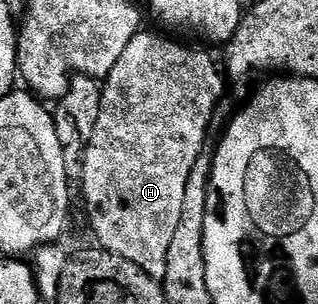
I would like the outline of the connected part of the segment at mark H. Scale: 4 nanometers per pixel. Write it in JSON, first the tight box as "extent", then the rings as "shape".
{"extent":[82,30,225,281],"shape":[[[141,30],[134,38],[130,38],[130,46],[122,58],[118,58],[114,70],[103,81],[100,93],[100,109],[98,110],[98,126],[94,126],[94,134],[90,134],[88,148],[82,154],[84,160],[84,200],[88,203],[88,220],[92,223],[92,232],[96,235],[95,243],[108,252],[118,254],[134,262],[155,280],[163,281],[166,274],[166,254],[170,254],[170,241],[174,239],[174,233],[178,231],[178,221],[182,218],[182,201],[186,199],[186,182],[190,178],[190,170],[194,170],[194,162],[202,155],[200,148],[204,139],[208,136],[208,123],[216,112],[216,103],[224,92],[225,77],[216,69],[212,56],[208,52],[199,52],[196,48],[187,48],[179,39],[167,40],[156,32]]]}

